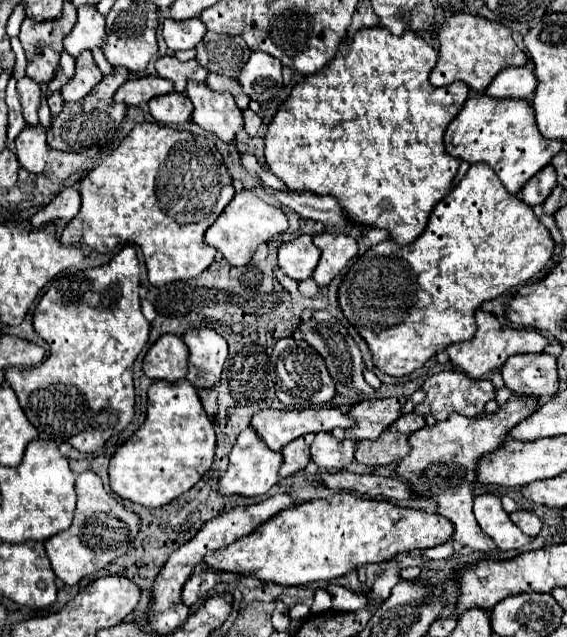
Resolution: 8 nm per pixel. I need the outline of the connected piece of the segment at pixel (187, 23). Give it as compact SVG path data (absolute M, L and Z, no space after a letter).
M165 19L163 21L163 39L169 49L179 51L179 49L193 49L199 39L205 35L205 27L201 19L185 19L185 21L175 21L175 19Z

